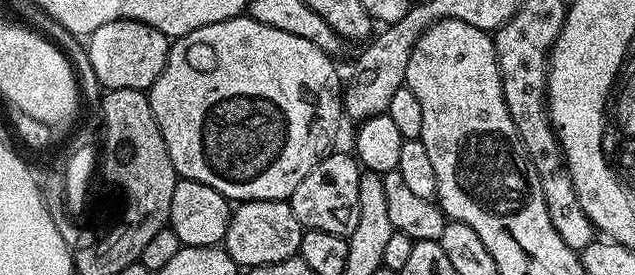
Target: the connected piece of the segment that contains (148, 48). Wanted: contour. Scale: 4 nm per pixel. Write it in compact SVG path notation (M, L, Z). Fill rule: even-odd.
M121 19L108 25L100 25L86 43L86 52L96 69L96 77L103 88L136 89L146 91L160 77L170 52L171 40L160 29L147 23Z

